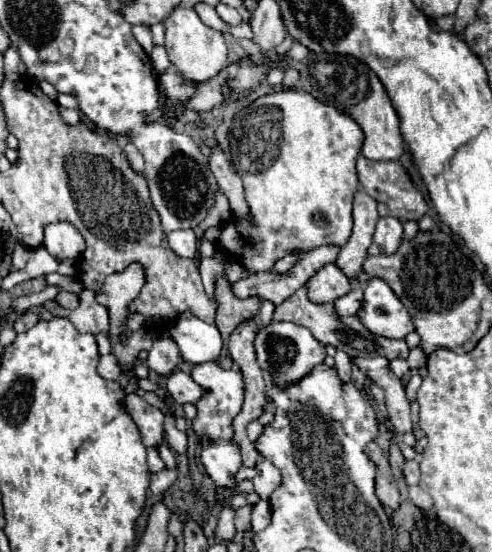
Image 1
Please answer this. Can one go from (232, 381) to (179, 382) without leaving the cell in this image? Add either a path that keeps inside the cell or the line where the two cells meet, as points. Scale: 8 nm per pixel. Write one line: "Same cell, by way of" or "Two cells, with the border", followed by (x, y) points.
Two cells, with the border (190, 373), (191, 377), (204, 389), (204, 395), (194, 404)

